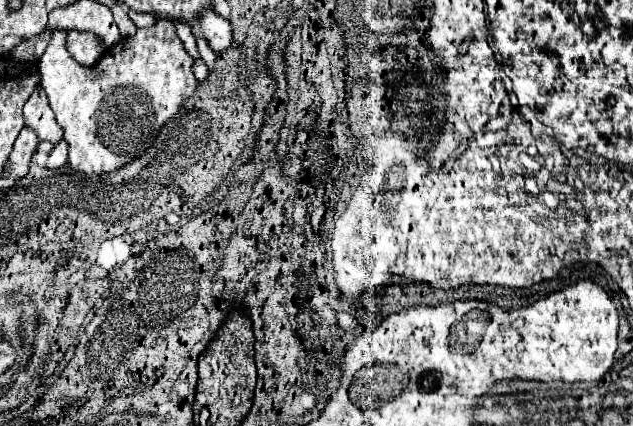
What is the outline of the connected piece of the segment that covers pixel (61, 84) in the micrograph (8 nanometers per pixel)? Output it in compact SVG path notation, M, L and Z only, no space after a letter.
M157 21L149 29L137 29L135 37L111 45L93 67L79 65L65 49L65 31L55 31L45 55L37 61L37 67L41 73L41 87L45 89L55 119L63 127L69 143L69 165L85 175L101 175L139 157L139 137L143 137L145 151L161 125L179 111L187 97L193 95L197 79L193 77L191 63L193 57L183 49L171 21Z

